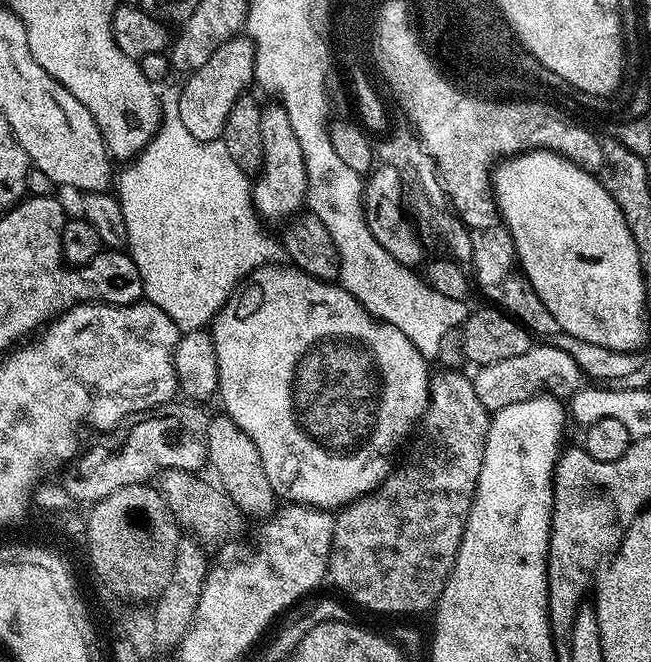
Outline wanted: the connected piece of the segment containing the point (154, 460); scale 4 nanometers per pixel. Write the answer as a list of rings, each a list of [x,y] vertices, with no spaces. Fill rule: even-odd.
[[[170,402],[151,409],[132,423],[124,444],[116,448],[112,456],[95,466],[80,468],[66,480],[66,487],[75,501],[95,502],[122,490],[122,486],[147,483],[170,469],[198,472],[208,461],[208,436],[211,417],[199,405],[192,402]]]

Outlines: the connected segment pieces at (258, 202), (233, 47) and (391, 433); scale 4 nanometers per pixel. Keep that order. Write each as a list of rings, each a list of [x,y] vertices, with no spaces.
[[[279,102],[265,103],[261,107],[260,113],[262,114],[264,166],[262,174],[257,175],[252,184],[252,203],[256,205],[257,213],[265,221],[280,219],[283,221],[301,211],[306,200],[308,179],[306,178],[304,155],[302,148],[298,146],[294,126],[290,122],[283,104]]]
[[[241,34],[234,40],[226,41],[222,47],[216,48],[214,54],[210,54],[210,58],[206,58],[204,65],[195,69],[189,75],[192,77],[180,88],[178,110],[182,110],[182,123],[186,125],[186,130],[190,130],[190,134],[194,134],[194,138],[199,140],[221,139],[226,126],[226,118],[230,114],[230,106],[234,106],[234,102],[238,102],[238,98],[249,91],[248,83],[250,85],[253,83],[255,74],[256,45],[247,35]]]
[[[271,262],[248,273],[243,283],[221,306],[210,325],[212,340],[216,343],[214,354],[218,356],[218,400],[224,403],[226,415],[243,432],[250,434],[254,446],[258,446],[258,454],[262,454],[262,466],[266,466],[266,478],[270,478],[270,486],[274,486],[281,501],[309,508],[339,510],[353,504],[358,497],[373,492],[392,471],[392,455],[396,447],[407,438],[412,427],[415,429],[423,421],[424,411],[428,408],[430,364],[398,326],[372,315],[339,283],[320,280],[295,266],[283,268],[282,265],[280,262]]]

